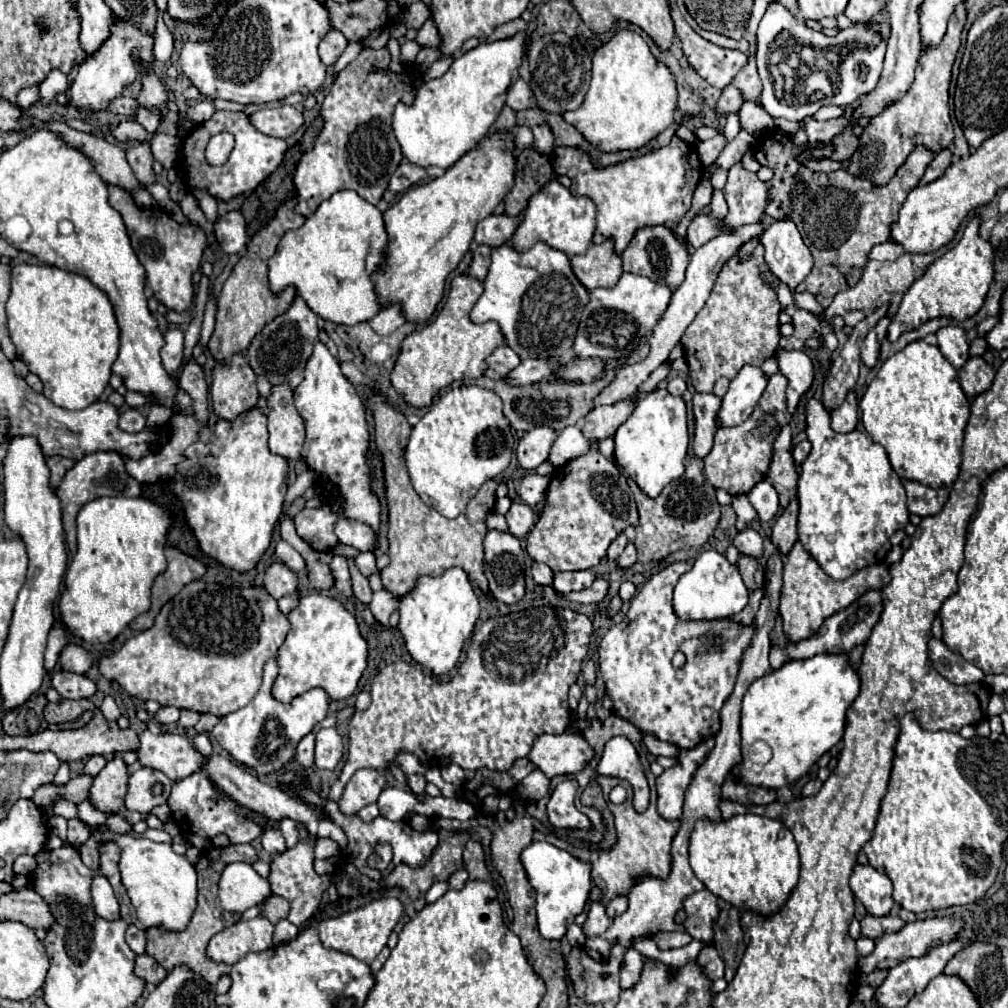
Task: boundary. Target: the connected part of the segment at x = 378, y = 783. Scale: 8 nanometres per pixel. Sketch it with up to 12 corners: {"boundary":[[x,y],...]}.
{"boundary":[[359,769],[339,805],[357,813],[375,803],[387,777],[381,769]]}

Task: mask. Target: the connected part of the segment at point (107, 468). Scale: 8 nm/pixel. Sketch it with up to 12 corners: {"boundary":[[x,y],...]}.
{"boundary":[[117,451],[89,453],[63,477],[63,529],[77,549],[75,519],[97,497],[141,497]]}

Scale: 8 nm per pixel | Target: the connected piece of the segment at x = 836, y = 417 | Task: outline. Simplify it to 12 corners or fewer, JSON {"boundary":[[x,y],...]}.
{"boundary":[[855,393],[829,409],[831,429],[853,431],[859,421]]}

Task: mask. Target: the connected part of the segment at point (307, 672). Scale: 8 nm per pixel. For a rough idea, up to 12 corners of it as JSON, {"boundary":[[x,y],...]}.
{"boundary":[[335,597],[287,617],[273,697],[351,697],[367,641]]}

